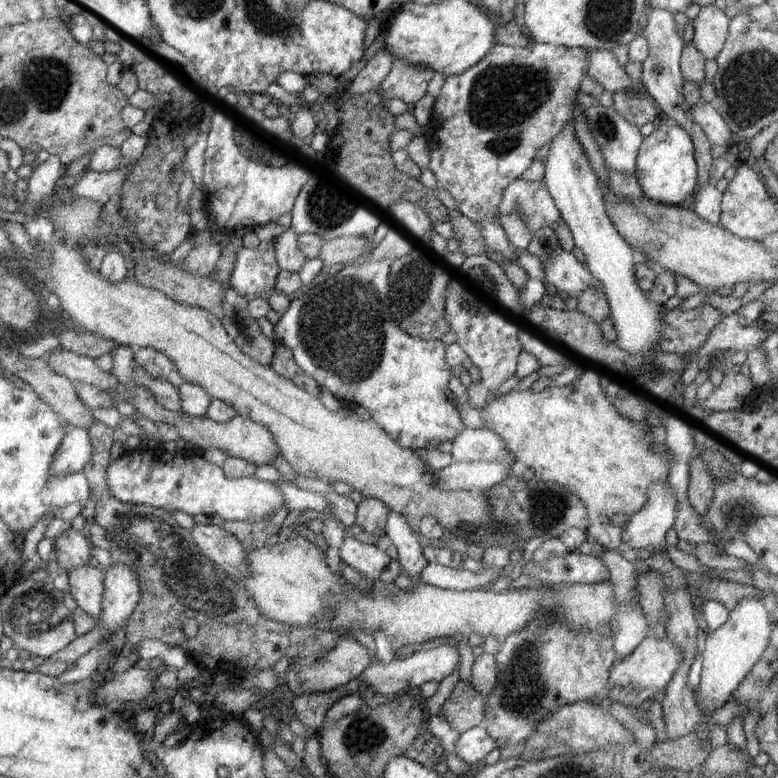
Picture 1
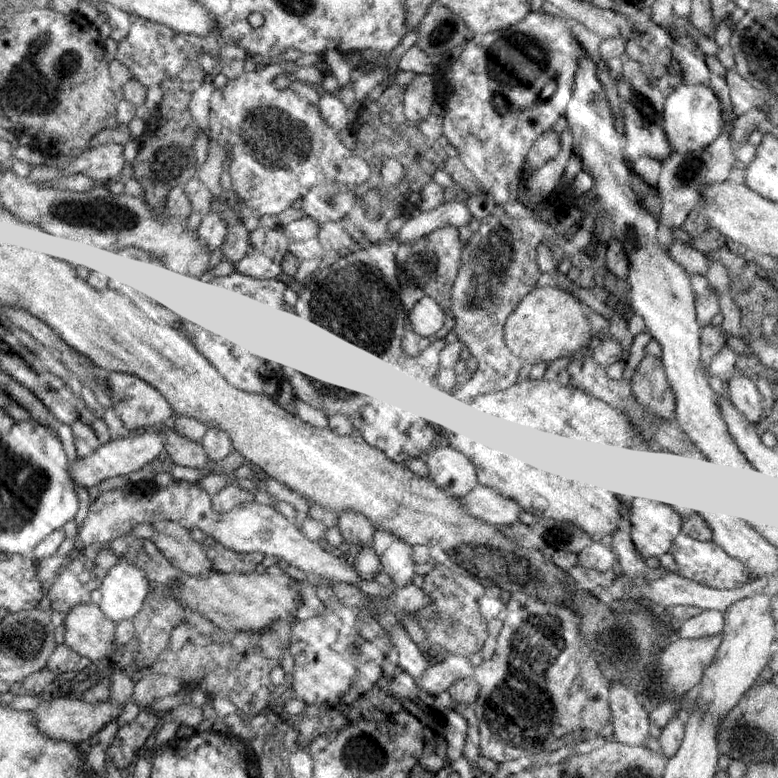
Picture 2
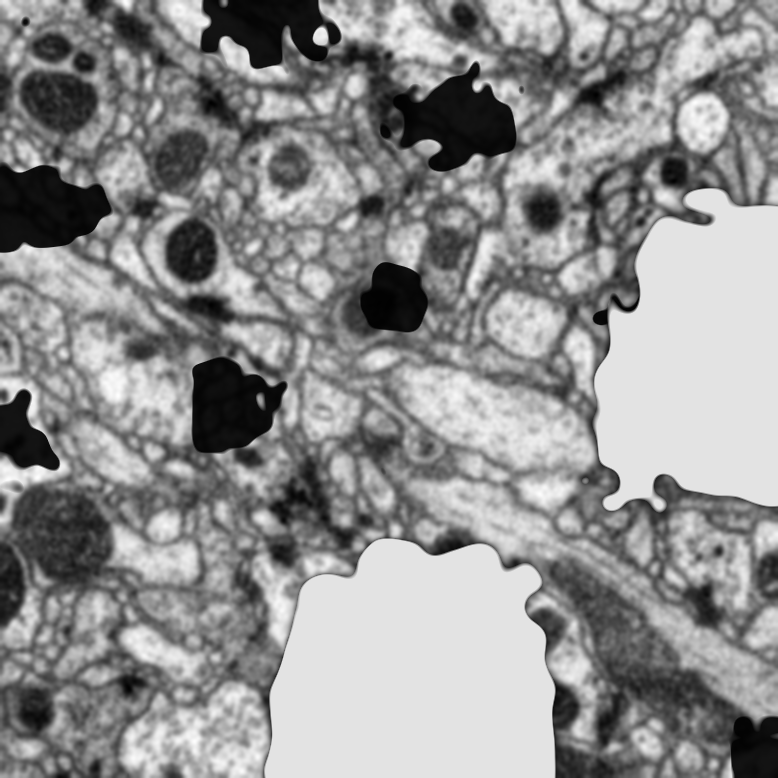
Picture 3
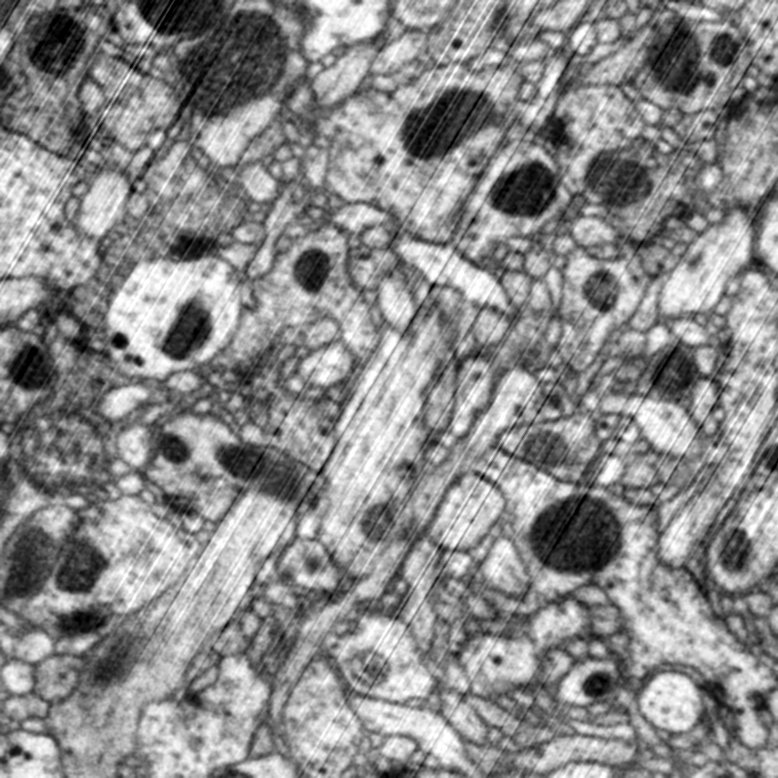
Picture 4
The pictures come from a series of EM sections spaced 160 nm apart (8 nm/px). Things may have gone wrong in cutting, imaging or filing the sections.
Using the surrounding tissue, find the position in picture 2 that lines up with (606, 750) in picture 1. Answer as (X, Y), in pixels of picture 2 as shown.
(598, 767)

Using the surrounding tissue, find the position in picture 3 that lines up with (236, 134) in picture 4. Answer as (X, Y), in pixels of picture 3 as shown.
(129, 534)

